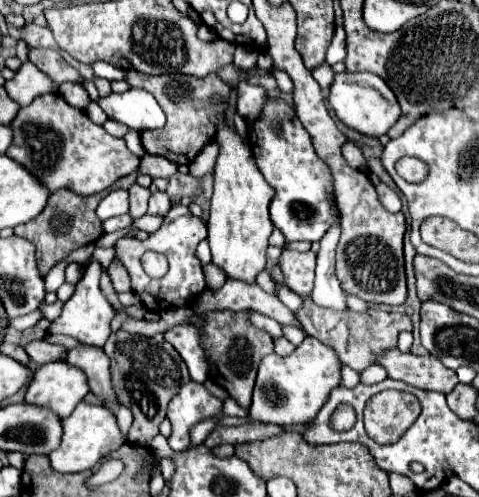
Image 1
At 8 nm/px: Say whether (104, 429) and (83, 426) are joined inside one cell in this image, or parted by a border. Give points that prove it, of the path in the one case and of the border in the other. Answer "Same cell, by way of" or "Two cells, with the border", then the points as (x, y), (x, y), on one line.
Same cell, by way of (94, 427)

